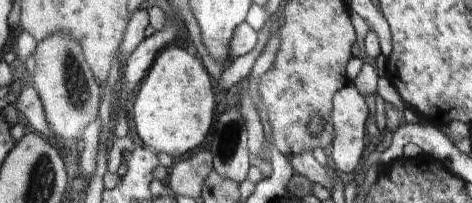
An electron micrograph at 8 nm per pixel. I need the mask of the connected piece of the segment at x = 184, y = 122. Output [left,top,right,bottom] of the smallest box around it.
[132,44,219,159]

